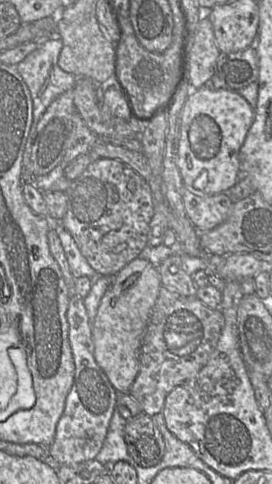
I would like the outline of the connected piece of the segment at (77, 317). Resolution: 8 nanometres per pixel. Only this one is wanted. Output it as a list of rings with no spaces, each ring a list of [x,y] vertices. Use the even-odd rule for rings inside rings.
[[[71,293],[67,310],[69,342],[75,364],[74,382],[66,397],[64,411],[48,452],[54,468],[76,465],[96,458],[104,444],[119,393],[114,389],[94,357],[92,326],[84,305],[77,294]]]

